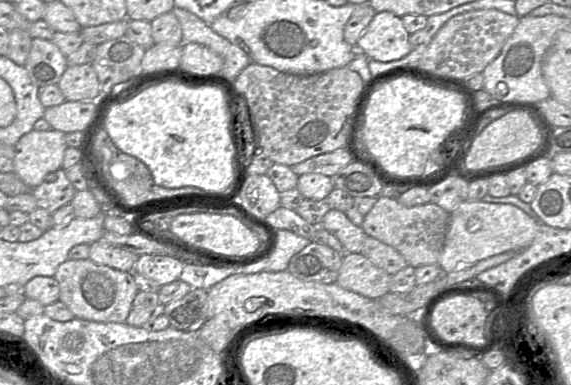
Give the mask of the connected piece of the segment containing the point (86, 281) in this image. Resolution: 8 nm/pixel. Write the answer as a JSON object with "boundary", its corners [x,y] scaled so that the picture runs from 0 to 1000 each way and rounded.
{"boundary":[[[154,673],[117,675],[103,688],[95,722],[105,748],[105,782],[133,826],[168,836],[219,836],[242,761],[235,706],[210,704]]]}

